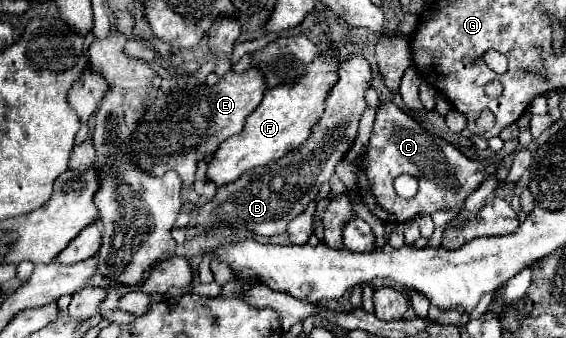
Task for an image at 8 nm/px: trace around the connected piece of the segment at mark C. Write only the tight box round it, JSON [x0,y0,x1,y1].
[357,102,487,224]

